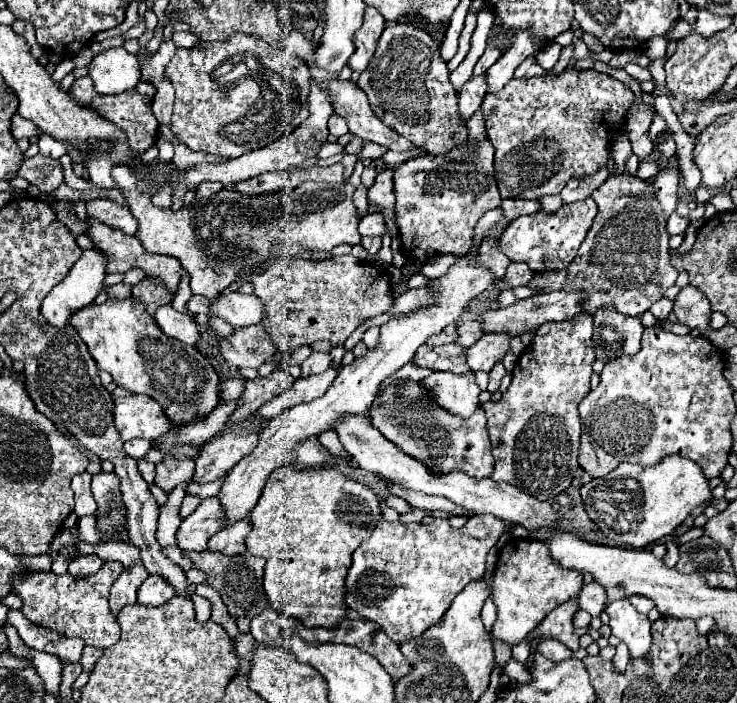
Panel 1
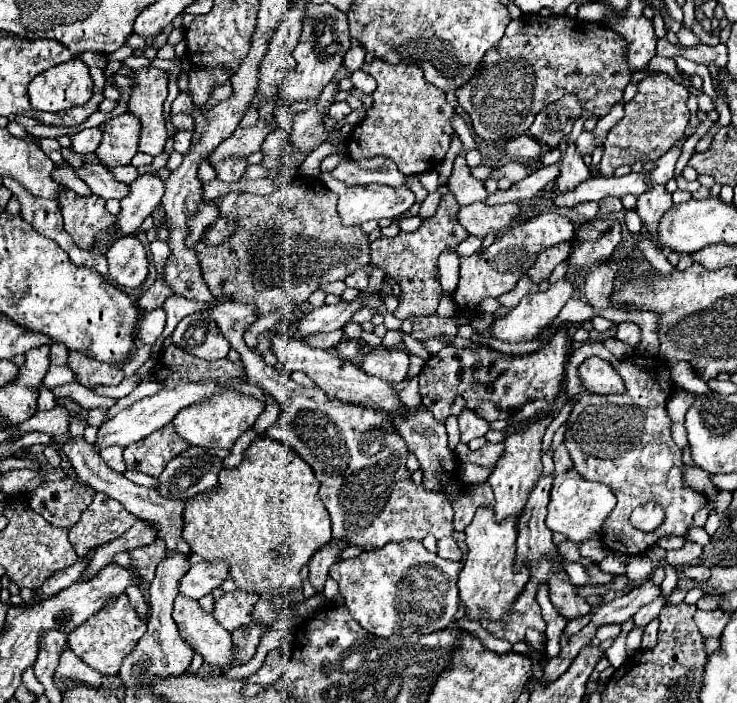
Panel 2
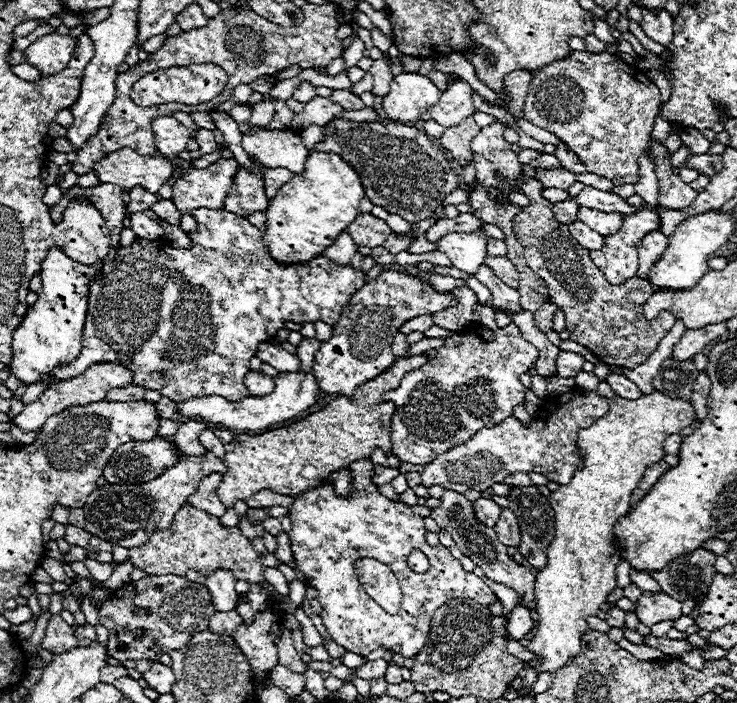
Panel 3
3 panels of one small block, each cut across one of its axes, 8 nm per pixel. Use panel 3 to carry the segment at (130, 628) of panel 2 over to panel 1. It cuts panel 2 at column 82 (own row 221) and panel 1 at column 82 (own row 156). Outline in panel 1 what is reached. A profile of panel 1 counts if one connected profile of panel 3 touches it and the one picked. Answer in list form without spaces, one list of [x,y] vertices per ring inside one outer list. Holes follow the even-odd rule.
[[[8,610],[8,622],[18,630],[20,638],[24,640],[24,644],[28,644],[28,648],[42,650],[42,652],[54,654],[54,656],[58,656],[62,660],[70,660],[70,662],[80,660],[84,640],[68,638],[68,636],[62,636],[48,628],[36,626],[20,610]]]

